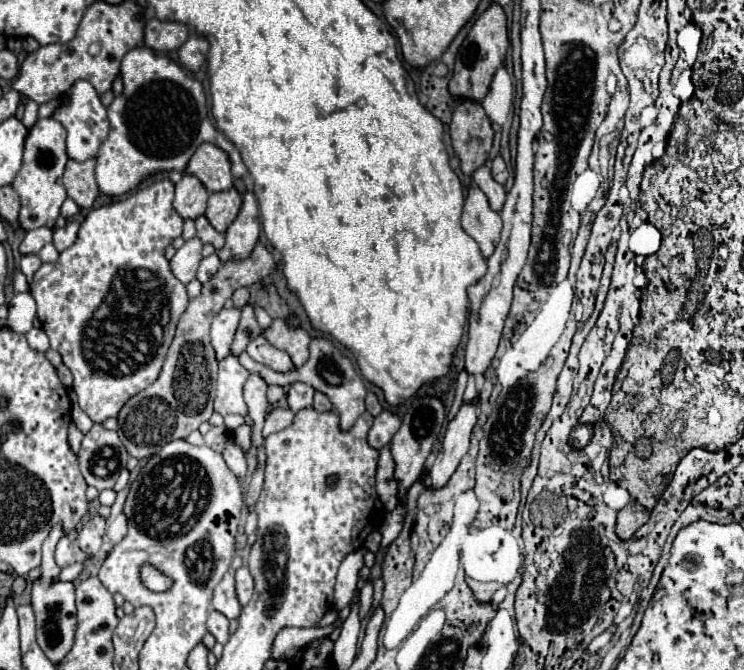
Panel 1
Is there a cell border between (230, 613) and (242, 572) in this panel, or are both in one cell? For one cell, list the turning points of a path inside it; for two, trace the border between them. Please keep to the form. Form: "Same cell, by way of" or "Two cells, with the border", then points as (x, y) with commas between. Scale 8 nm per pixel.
Two cells, with the border (234, 571), (237, 597), (242, 608)

